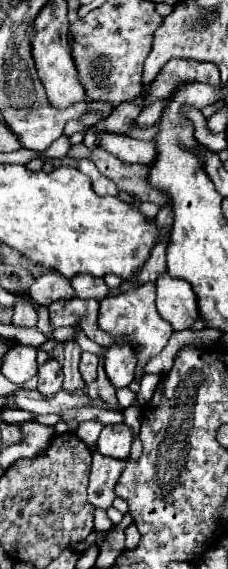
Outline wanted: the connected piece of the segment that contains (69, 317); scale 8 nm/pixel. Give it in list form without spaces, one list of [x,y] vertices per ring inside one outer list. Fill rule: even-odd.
[[[72,297],[68,301],[54,301],[50,309],[50,323],[52,327],[66,327],[66,325],[76,325],[86,333],[88,339],[102,347],[110,347],[112,341],[96,329],[96,317],[98,317],[98,301],[96,299],[80,299]]]

